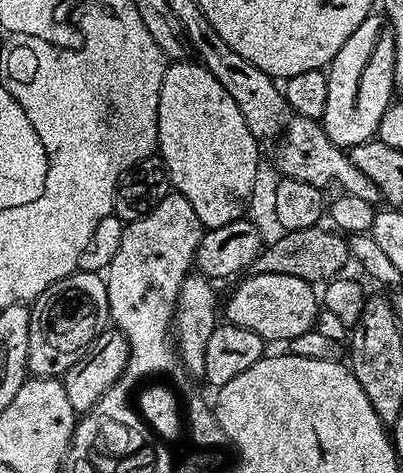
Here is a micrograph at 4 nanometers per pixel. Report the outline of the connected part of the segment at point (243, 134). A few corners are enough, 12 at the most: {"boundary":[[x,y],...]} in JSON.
{"boundary":[[171,61],[156,150],[206,230],[245,215],[258,146],[201,61]]}

